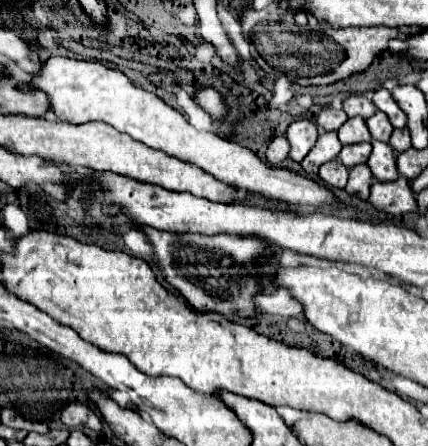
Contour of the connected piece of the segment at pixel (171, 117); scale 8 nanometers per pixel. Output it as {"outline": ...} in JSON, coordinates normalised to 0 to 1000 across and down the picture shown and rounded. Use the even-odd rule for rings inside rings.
{"outline":[[[117,128],[98,146],[93,164],[79,173],[79,195],[117,213],[121,258],[150,258],[164,276],[206,276],[243,271],[266,289],[299,298],[308,312],[341,321],[346,330],[388,339],[393,348],[416,348],[439,365],[463,370],[495,397],[523,410],[551,410],[561,428],[575,428],[589,442],[654,446],[687,460],[729,460],[729,464],[785,464],[780,437],[757,419],[734,410],[720,397],[696,388],[631,374],[621,361],[603,357],[584,334],[519,312],[495,294],[453,289],[411,244],[388,235],[374,217],[350,204],[336,204],[304,186],[304,177],[266,155],[248,155],[238,141],[206,141],[159,128]]]}

